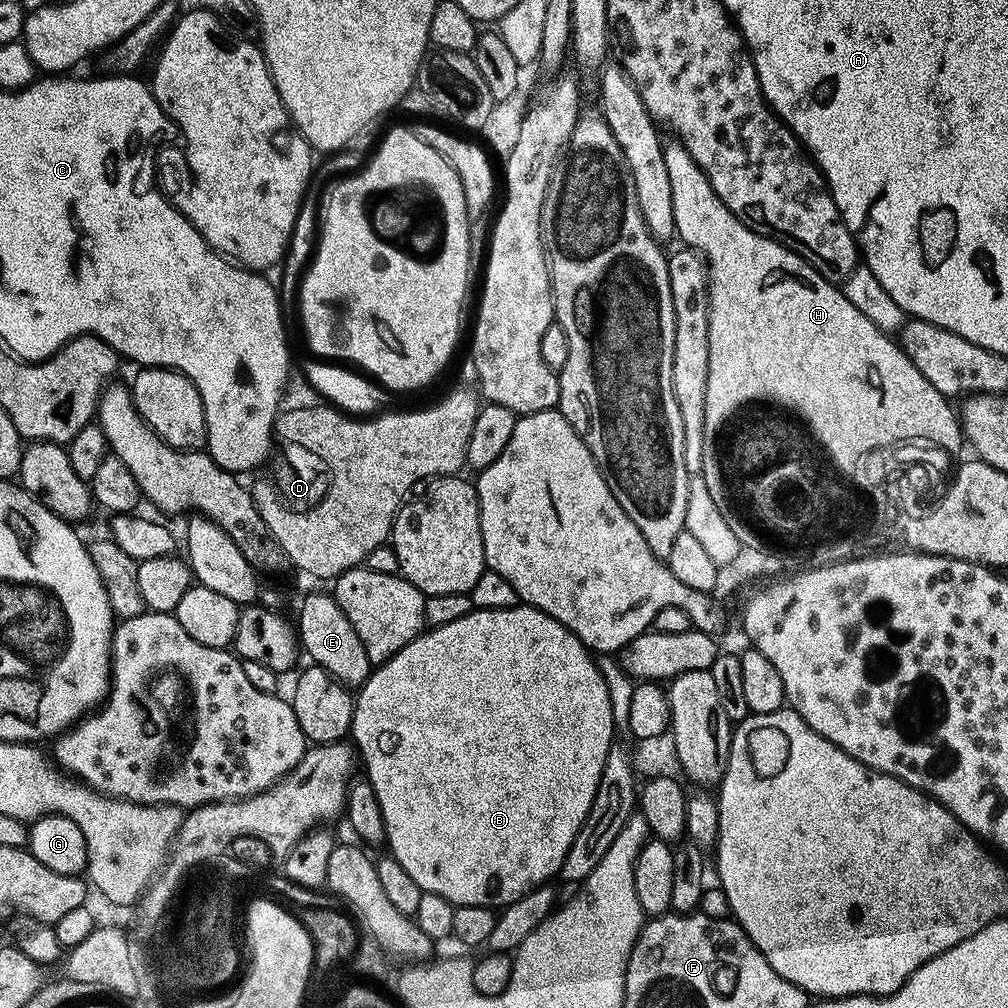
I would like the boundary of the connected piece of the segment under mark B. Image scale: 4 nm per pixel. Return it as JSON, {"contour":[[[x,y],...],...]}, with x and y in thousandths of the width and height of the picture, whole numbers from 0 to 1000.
{"contour":[[[513,601],[502,605],[469,605],[466,609],[462,609],[462,613],[454,613],[454,617],[446,617],[446,621],[422,625],[399,645],[395,645],[395,649],[391,649],[391,653],[370,662],[369,667],[365,670],[365,676],[357,680],[352,688],[347,730],[351,735],[352,745],[359,755],[360,765],[361,762],[365,765],[363,773],[375,792],[375,800],[379,800],[384,844],[397,856],[399,863],[403,863],[403,867],[407,867],[407,871],[411,871],[411,875],[415,875],[415,879],[420,885],[438,887],[438,891],[442,891],[449,899],[482,899],[489,903],[499,903],[504,898],[514,895],[514,891],[526,887],[531,881],[541,880],[547,874],[544,872],[555,866],[559,852],[562,851],[562,847],[566,841],[566,836],[577,823],[577,819],[585,808],[586,798],[589,796],[590,786],[593,784],[594,772],[597,771],[597,764],[601,757],[602,745],[605,744],[609,735],[607,721],[609,721],[609,715],[603,678],[599,675],[599,670],[595,668],[594,658],[589,654],[585,644],[565,624],[558,621],[558,617],[546,613],[541,607],[535,607],[532,603]]]}

